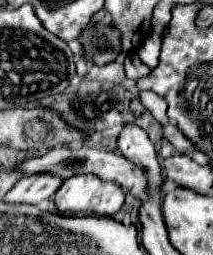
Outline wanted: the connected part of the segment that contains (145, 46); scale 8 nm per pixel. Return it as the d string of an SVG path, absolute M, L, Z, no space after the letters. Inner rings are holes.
M151 32L143 38L137 54L145 66L155 70L155 64L159 64L159 54L161 54L162 35Z

